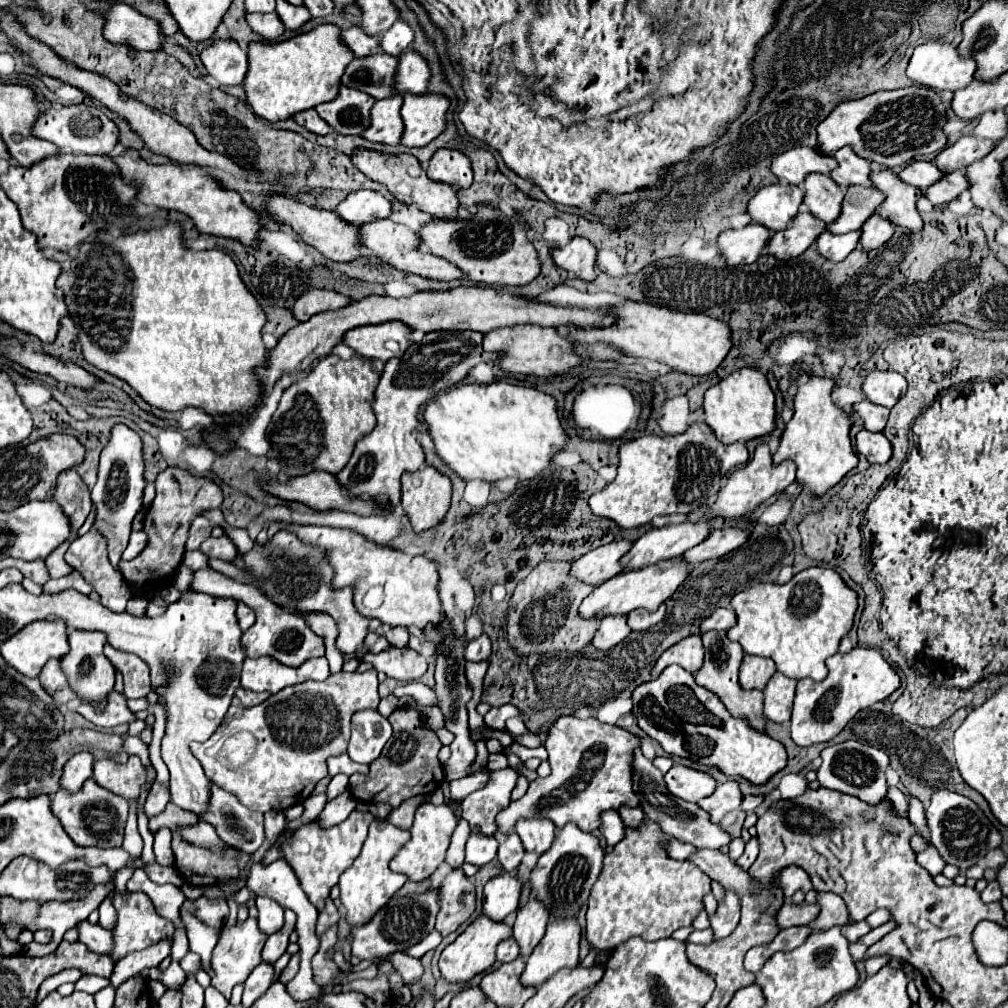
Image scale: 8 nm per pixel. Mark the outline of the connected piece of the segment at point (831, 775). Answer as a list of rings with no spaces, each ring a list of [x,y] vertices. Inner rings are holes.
[[[844,741],[840,745],[832,745],[822,751],[818,781],[822,787],[850,793],[870,805],[876,805],[886,797],[886,777],[884,777],[886,767],[888,767],[888,755],[882,749],[876,749],[860,741]]]

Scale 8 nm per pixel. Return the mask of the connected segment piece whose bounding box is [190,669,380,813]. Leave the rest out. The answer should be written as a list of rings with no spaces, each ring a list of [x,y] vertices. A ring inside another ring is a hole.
[[[374,669],[364,671],[364,673],[340,671],[336,675],[330,675],[326,681],[304,681],[304,683],[284,687],[282,691],[278,691],[276,695],[270,695],[264,703],[260,703],[256,707],[248,707],[248,709],[232,707],[228,711],[228,717],[220,725],[220,729],[217,729],[208,741],[192,742],[190,749],[202,767],[206,769],[208,779],[212,783],[220,785],[222,789],[226,789],[228,793],[236,795],[240,799],[240,803],[246,805],[248,809],[260,811],[260,813],[266,813],[270,809],[284,811],[296,803],[304,803],[312,795],[316,783],[328,775],[328,771],[326,771],[328,757],[346,753],[348,741],[350,741],[352,715],[362,709],[376,709],[378,703],[380,703],[380,695],[378,695],[378,679],[376,679]],[[242,729],[252,731],[258,737],[258,747],[256,747],[254,757],[246,765],[232,767],[218,753],[220,753],[224,741]]]

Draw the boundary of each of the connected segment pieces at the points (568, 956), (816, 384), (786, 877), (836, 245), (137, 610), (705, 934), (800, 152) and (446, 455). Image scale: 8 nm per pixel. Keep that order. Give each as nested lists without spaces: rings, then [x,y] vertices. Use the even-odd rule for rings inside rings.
[[[550,919],[546,935],[534,947],[520,977],[522,985],[538,987],[560,969],[578,967],[580,925],[576,919]]]
[[[812,377],[806,385],[798,387],[798,393],[794,397],[794,417],[788,421],[780,447],[774,455],[774,463],[782,463],[786,459],[792,459],[798,467],[798,483],[810,491],[812,497],[822,497],[828,493],[834,485],[838,485],[856,465],[858,455],[854,453],[850,445],[850,417],[838,409],[832,399],[834,379],[824,377]]]
[[[790,865],[786,867],[782,873],[778,873],[778,885],[782,885],[782,891],[784,891],[784,897],[792,897],[798,889],[802,889],[804,893],[808,893],[812,889],[812,883],[810,883],[810,877],[804,869],[798,869],[796,865]]]
[[[824,231],[816,241],[814,247],[818,249],[818,253],[822,253],[822,257],[826,257],[828,261],[842,261],[846,259],[854,249],[856,249],[856,241],[858,241],[858,231],[852,233],[844,233],[844,235],[834,235]]]
[[[132,597],[130,601],[128,601],[128,607],[126,607],[126,611],[128,613],[132,613],[132,615],[146,615],[146,607],[148,607],[148,599],[146,597]]]
[[[710,927],[704,929],[704,931],[692,931],[688,941],[690,943],[712,943],[714,941],[714,931]]]
[[[794,147],[772,161],[772,173],[790,185],[800,185],[808,173],[828,175],[832,169],[836,169],[836,159],[810,147]]]
[[[494,381],[490,385],[478,383],[458,383],[450,391],[440,393],[434,401],[426,403],[422,411],[424,425],[434,439],[438,455],[454,469],[464,481],[480,479],[496,483],[500,479],[528,481],[530,477],[540,477],[550,471],[552,459],[570,441],[562,419],[558,415],[558,405],[552,395],[546,395],[534,387],[512,385],[508,381]]]

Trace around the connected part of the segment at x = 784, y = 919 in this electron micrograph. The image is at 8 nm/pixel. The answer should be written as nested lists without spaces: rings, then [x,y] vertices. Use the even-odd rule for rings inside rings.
[[[784,901],[776,913],[776,923],[782,929],[794,925],[808,925],[816,915],[818,915],[818,905],[806,905],[806,903],[794,905],[792,901]]]

